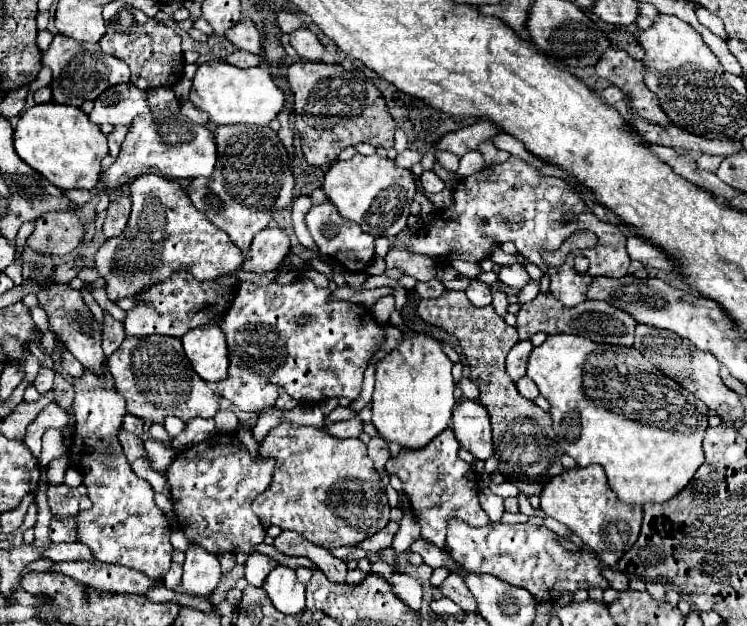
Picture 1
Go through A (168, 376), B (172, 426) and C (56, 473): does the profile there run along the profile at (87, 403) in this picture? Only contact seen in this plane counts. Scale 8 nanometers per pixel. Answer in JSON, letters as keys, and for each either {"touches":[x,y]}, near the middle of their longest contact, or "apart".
{"A":{"touches":[117,388]},"B":"apart","C":{"touches":[70,458]}}

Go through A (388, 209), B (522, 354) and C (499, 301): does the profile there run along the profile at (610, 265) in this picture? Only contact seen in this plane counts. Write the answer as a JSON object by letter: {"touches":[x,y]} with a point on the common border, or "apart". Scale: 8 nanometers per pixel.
{"A":{"touches":[399,232]},"B":"apart","C":"apart"}

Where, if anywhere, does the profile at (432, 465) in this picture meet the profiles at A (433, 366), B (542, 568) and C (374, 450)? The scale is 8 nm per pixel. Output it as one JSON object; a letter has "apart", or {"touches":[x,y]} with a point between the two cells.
{"A":{"touches":[426,443]},"B":{"touches":[462,522]},"C":{"touches":[385,464]}}

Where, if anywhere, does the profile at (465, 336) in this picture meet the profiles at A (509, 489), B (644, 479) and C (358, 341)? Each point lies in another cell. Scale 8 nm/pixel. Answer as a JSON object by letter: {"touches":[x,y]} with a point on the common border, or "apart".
{"A":{"touches":[514,484]},"B":{"touches":[554,433]},"C":"apart"}

